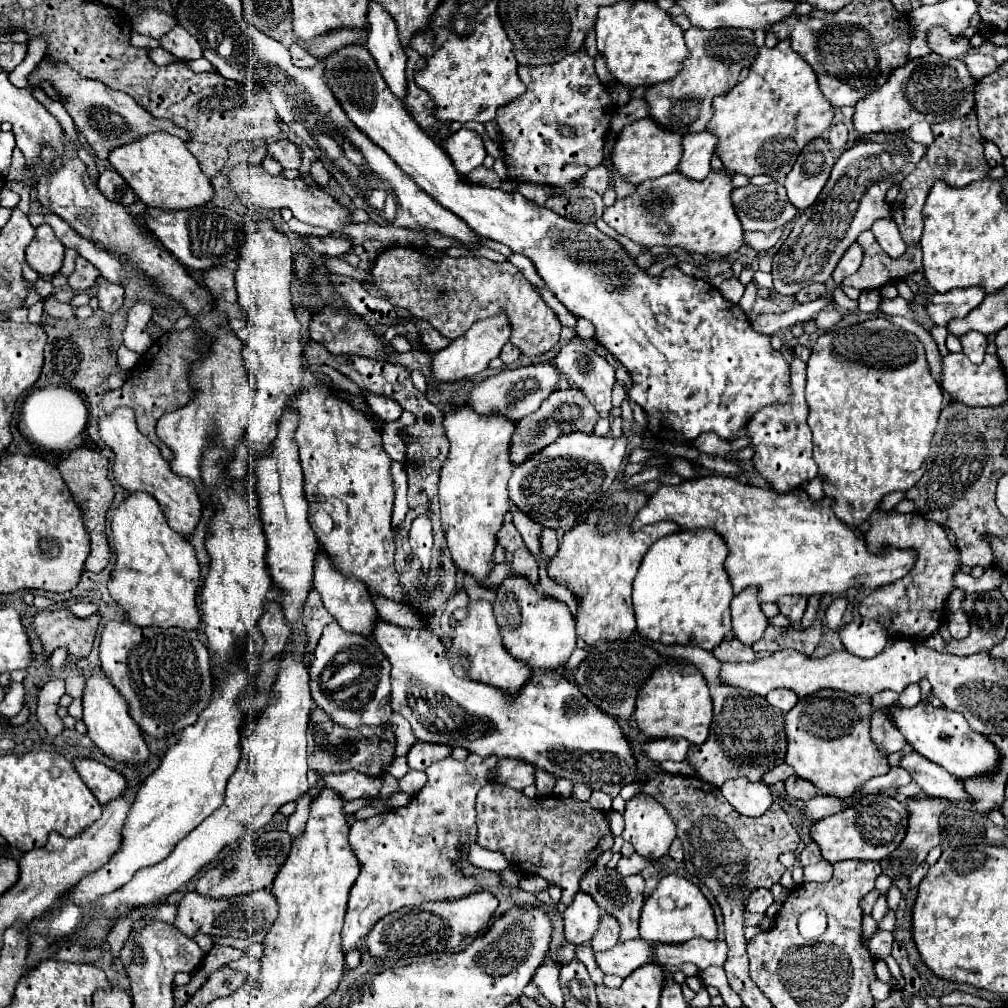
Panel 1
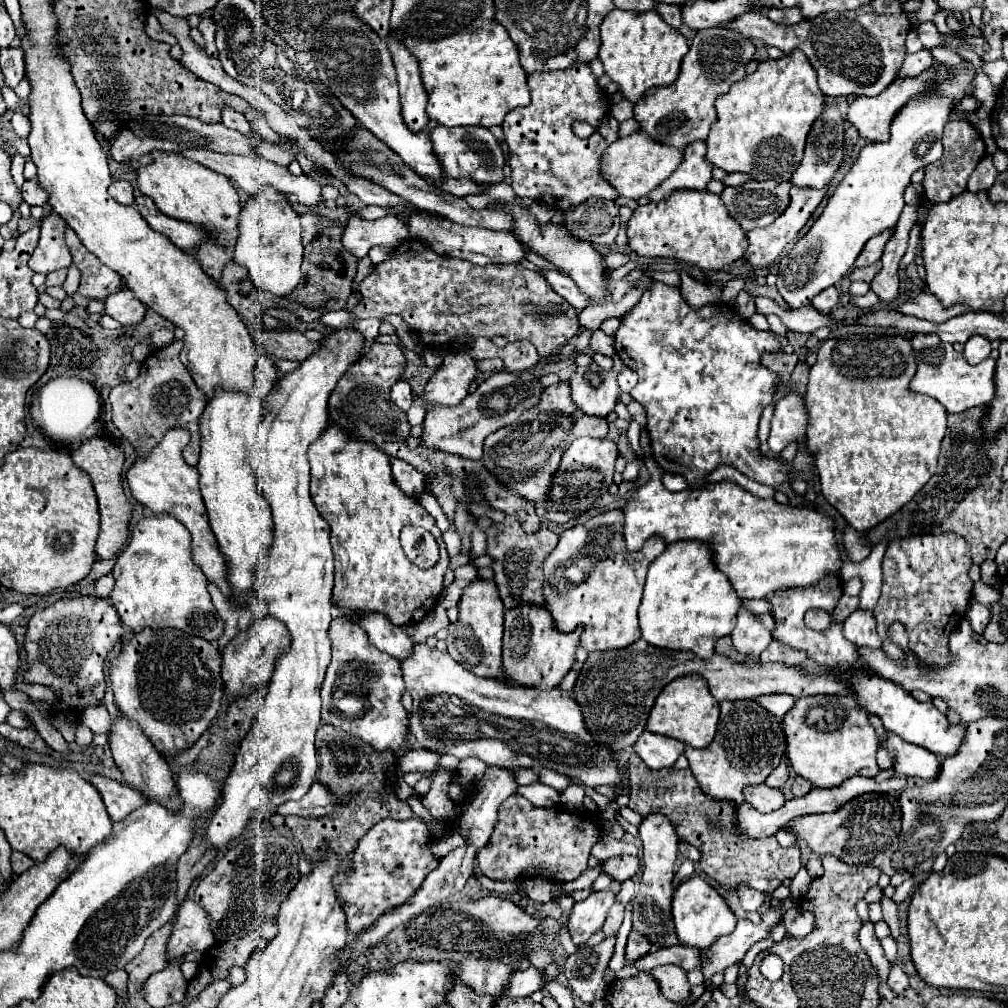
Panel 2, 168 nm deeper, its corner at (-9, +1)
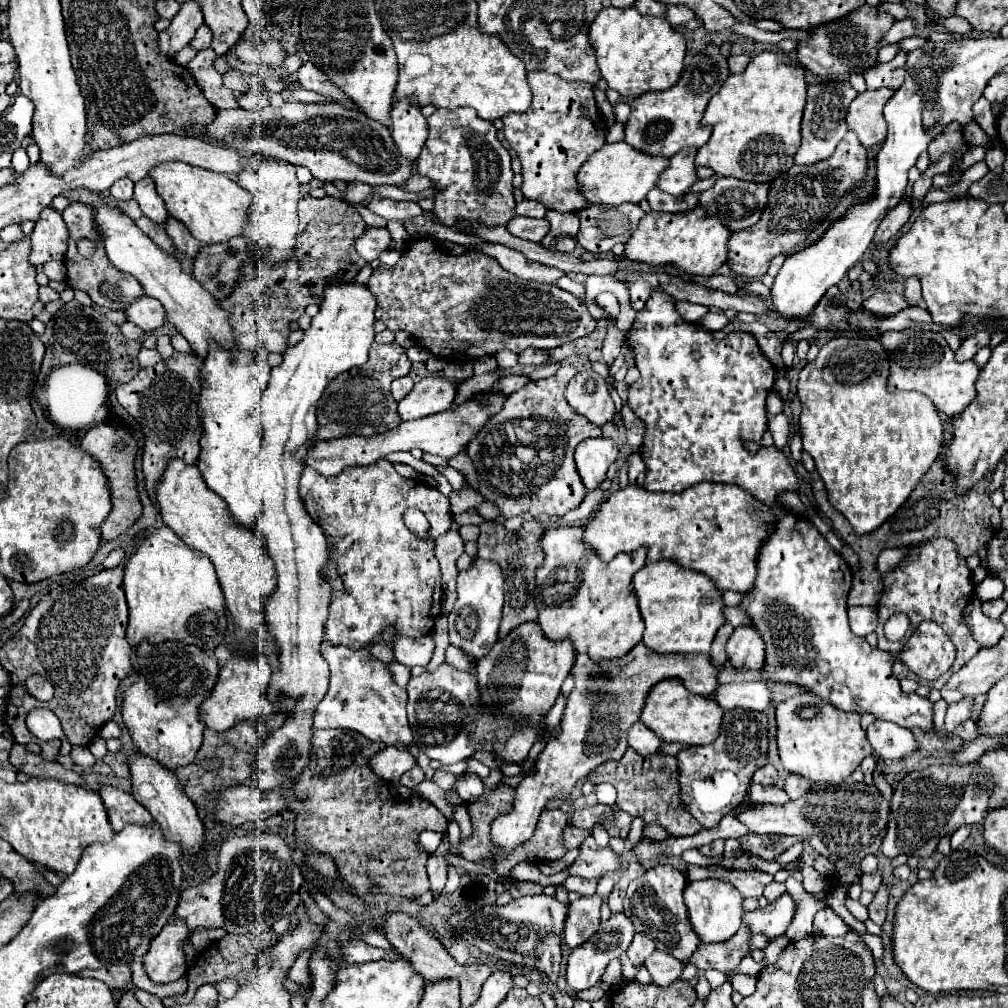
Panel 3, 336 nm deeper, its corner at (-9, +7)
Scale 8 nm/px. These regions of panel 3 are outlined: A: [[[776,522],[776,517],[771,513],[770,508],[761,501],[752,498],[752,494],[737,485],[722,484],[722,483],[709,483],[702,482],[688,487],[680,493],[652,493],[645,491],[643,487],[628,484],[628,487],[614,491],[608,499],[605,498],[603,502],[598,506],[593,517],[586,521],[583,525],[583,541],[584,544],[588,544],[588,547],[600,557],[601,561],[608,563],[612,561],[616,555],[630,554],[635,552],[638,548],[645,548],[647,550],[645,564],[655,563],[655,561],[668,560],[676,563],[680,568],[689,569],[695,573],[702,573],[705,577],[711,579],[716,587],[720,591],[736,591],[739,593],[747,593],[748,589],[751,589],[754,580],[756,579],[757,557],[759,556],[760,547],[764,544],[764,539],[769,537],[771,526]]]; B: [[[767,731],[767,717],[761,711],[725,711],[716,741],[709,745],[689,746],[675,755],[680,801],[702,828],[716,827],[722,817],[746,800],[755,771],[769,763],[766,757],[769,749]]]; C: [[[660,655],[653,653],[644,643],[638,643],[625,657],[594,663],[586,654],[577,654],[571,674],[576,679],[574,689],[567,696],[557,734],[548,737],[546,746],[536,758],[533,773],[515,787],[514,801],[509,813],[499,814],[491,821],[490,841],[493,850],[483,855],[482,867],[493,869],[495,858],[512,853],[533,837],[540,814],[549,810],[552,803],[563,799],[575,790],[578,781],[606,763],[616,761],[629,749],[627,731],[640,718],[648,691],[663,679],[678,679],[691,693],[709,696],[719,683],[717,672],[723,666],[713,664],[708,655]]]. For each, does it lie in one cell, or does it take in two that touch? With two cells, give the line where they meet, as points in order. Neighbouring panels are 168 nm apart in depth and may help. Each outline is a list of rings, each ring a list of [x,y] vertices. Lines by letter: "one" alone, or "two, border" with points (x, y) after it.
A: one
B: one
C: one

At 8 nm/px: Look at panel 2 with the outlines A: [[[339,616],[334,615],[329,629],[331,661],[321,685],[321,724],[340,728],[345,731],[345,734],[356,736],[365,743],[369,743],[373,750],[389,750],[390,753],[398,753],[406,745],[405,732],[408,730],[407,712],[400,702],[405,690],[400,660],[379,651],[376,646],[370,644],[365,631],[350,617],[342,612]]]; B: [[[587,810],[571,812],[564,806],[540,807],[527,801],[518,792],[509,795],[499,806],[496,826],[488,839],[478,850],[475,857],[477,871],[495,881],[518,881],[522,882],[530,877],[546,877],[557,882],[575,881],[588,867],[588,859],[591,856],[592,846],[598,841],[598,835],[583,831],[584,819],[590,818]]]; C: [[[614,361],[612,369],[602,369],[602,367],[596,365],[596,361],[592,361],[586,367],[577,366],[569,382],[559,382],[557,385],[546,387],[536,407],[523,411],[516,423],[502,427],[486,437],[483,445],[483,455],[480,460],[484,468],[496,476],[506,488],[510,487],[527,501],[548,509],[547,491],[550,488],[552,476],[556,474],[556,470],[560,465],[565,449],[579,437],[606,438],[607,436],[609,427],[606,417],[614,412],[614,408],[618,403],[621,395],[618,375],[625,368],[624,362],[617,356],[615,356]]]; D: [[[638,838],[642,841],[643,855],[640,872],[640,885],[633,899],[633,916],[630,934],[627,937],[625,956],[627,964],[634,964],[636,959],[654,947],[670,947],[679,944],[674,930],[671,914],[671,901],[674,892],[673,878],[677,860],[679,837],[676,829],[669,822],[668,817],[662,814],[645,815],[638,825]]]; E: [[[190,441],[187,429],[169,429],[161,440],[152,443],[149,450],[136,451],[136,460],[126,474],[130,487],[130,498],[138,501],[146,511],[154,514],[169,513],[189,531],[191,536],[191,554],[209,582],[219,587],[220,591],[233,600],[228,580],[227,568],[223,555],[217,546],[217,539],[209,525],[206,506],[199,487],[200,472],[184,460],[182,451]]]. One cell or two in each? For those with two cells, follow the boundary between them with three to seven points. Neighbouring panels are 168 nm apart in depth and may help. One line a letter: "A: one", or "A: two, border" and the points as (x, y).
A: one
B: one
C: two, border (569, 382), (571, 398), (575, 404), (585, 413), (605, 418)
D: two, border (633, 928), (644, 936), (654, 946)
E: one

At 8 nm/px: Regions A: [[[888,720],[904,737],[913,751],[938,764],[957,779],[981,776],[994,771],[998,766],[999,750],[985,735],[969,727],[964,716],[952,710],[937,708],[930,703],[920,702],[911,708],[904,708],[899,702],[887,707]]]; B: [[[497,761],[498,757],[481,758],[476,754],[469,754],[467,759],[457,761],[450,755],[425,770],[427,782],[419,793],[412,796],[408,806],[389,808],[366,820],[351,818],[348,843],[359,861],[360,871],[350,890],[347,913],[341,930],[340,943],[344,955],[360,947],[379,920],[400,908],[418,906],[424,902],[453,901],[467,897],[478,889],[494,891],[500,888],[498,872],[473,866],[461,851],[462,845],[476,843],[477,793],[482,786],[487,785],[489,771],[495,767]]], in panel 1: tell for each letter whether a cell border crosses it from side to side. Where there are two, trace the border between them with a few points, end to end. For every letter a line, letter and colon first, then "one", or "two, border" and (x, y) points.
A: one
B: one

